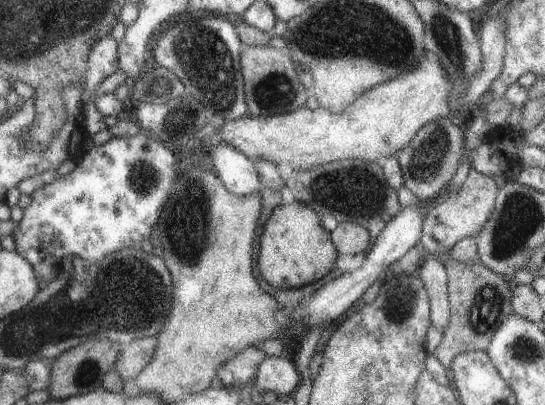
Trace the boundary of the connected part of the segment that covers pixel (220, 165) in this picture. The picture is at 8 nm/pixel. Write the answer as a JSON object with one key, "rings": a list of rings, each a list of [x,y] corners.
{"rings":[[[214,136],[211,140],[212,149],[209,156],[212,160],[212,169],[224,186],[238,196],[250,195],[254,191],[262,192],[254,160]]]}

